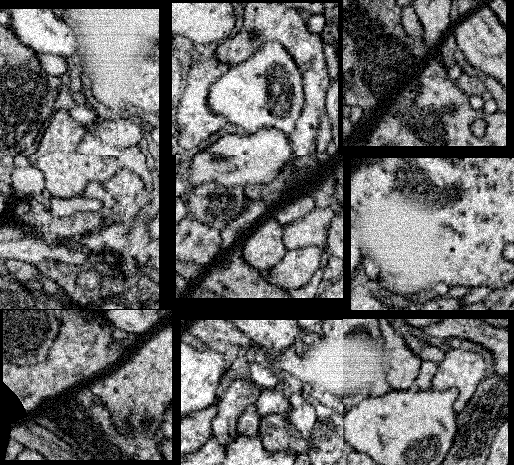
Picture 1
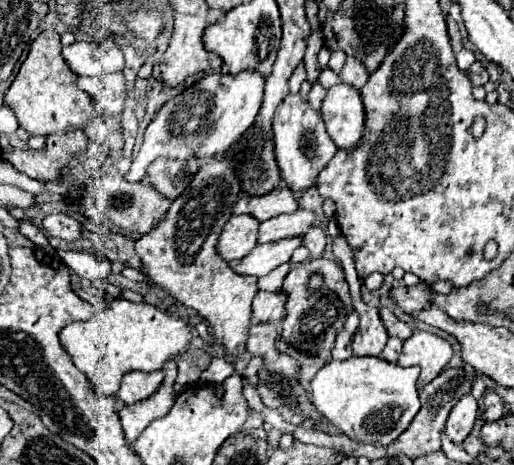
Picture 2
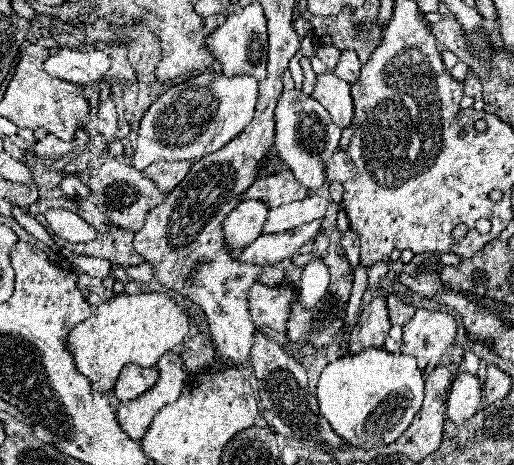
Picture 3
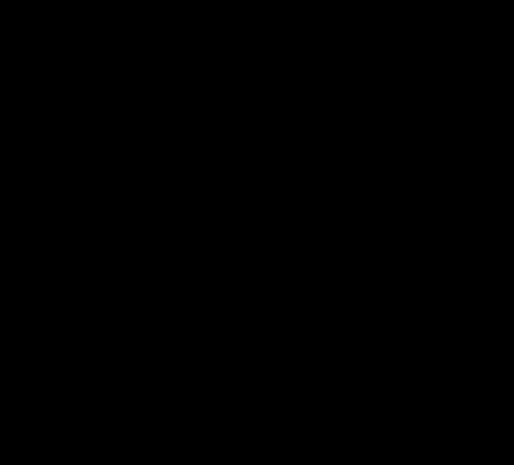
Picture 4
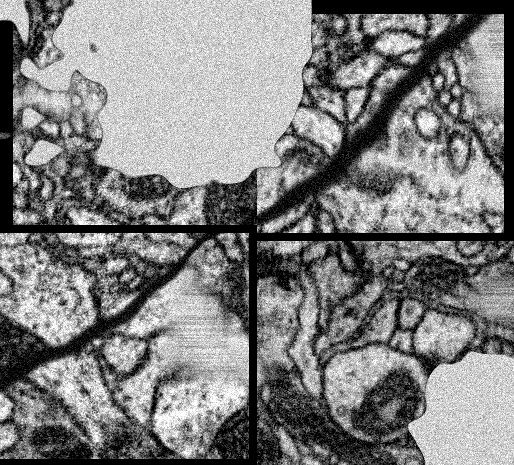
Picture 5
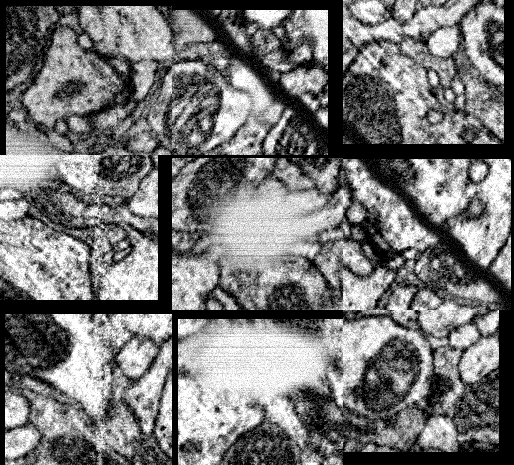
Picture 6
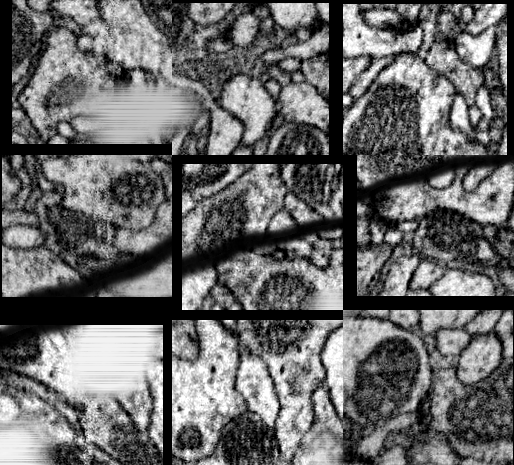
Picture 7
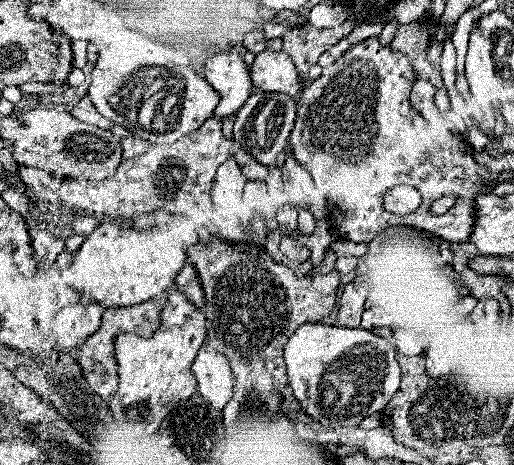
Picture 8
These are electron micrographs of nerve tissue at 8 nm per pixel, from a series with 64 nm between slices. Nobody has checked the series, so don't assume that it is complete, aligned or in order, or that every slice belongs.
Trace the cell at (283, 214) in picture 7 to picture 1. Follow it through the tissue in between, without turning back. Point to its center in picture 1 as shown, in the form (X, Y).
(266, 245)

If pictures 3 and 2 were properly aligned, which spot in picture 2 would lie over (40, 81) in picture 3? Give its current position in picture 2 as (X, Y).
(52, 69)

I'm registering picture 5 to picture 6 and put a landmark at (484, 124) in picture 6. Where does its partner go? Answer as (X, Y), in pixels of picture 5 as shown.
(477, 144)

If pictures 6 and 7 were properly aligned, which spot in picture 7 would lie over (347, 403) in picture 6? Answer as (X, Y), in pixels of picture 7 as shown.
(342, 418)

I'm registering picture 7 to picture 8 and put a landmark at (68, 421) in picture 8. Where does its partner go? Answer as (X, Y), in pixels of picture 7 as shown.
(112, 450)

